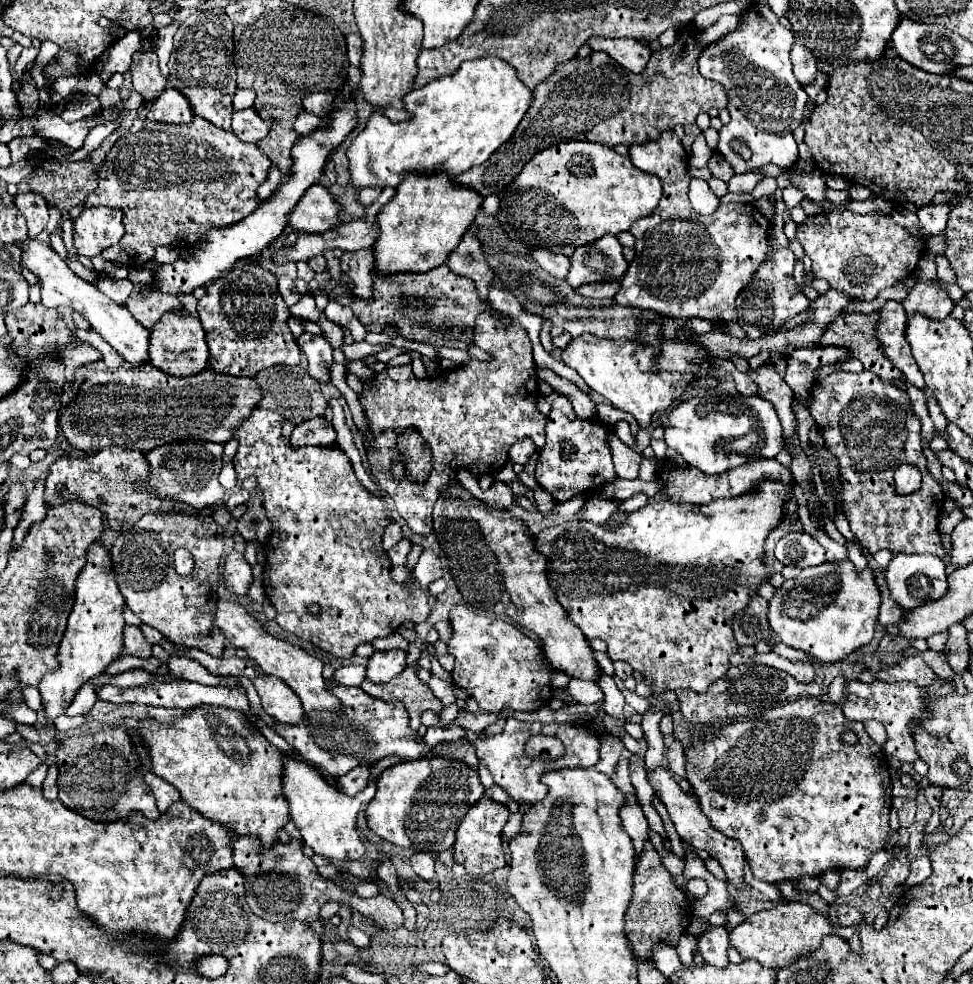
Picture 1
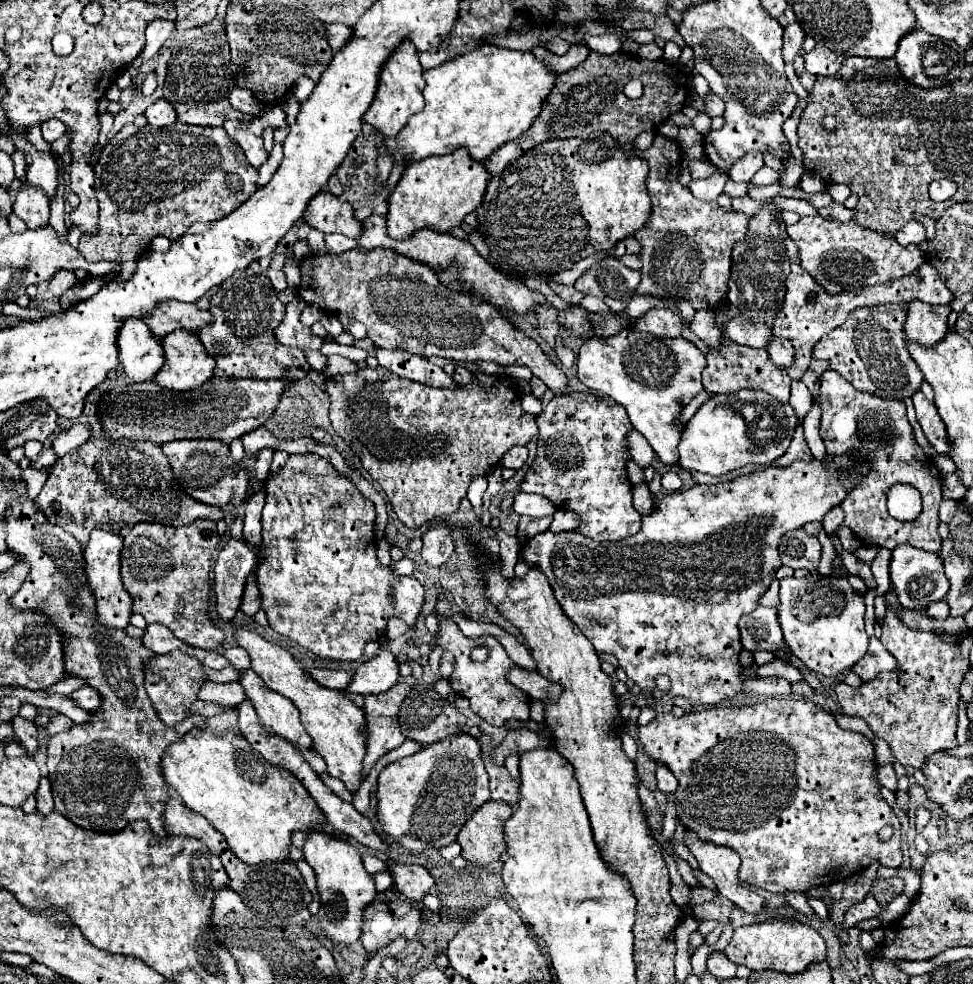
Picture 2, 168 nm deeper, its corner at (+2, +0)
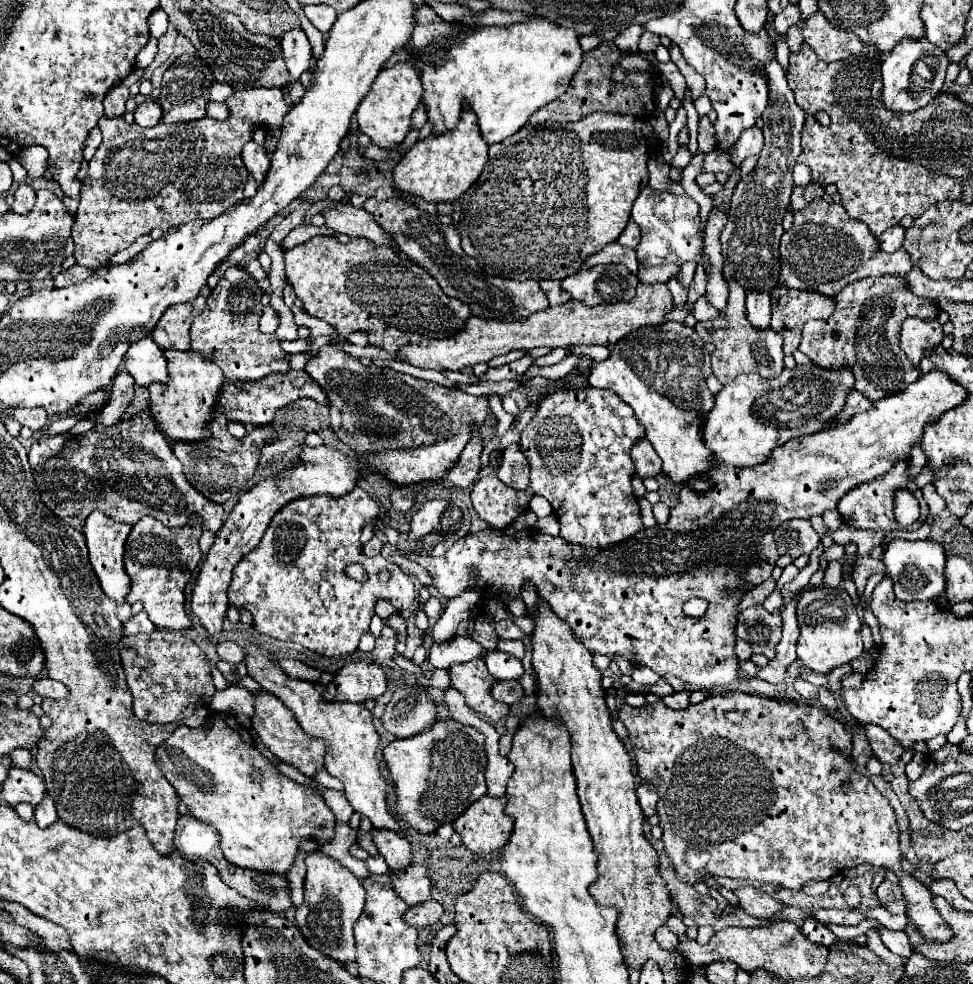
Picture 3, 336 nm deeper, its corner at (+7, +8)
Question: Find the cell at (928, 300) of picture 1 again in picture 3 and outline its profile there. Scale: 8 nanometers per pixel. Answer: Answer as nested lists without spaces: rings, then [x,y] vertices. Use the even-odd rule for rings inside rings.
[[[907,317],[901,327],[901,349],[907,353],[909,361],[919,367],[921,357],[927,349],[939,345],[943,339],[941,323],[935,321],[923,321],[917,317]]]

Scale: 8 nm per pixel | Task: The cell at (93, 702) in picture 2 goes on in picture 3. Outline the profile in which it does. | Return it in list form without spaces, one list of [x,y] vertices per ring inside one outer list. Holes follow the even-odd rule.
[[[39,679],[33,683],[33,691],[41,697],[51,697],[51,699],[63,699],[67,697],[67,685],[63,685],[61,681],[53,681],[53,679]]]

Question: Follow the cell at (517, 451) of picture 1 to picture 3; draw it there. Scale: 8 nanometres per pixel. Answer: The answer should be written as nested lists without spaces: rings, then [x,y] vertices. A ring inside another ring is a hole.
[[[513,443],[509,447],[503,449],[503,461],[501,461],[501,467],[497,471],[497,477],[511,485],[513,489],[527,489],[527,483],[529,483],[529,463],[523,455],[523,451],[519,449],[519,443]]]

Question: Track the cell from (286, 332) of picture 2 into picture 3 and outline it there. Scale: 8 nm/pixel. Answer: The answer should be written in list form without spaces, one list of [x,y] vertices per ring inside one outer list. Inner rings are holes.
[[[267,305],[263,309],[263,317],[259,321],[259,329],[261,329],[261,333],[275,333],[277,327],[279,327],[279,313],[271,305]]]

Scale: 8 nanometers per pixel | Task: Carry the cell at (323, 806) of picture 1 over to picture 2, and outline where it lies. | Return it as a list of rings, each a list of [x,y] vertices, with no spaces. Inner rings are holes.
[[[308,831],[308,839],[304,845],[304,859],[306,863],[314,869],[316,873],[316,889],[320,893],[320,913],[318,913],[318,925],[320,929],[326,933],[326,939],[342,945],[342,947],[350,947],[352,943],[356,943],[362,935],[362,911],[376,899],[376,889],[374,889],[374,881],[372,877],[366,873],[362,859],[360,859],[360,851],[342,839],[336,837],[328,837],[324,831]]]

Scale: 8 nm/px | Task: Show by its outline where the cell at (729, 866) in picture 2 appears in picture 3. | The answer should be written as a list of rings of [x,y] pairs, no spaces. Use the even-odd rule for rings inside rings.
[[[739,887],[735,889],[735,895],[739,899],[739,907],[745,909],[745,913],[753,917],[773,919],[785,907],[781,901],[775,901],[765,891],[755,889],[755,887]]]

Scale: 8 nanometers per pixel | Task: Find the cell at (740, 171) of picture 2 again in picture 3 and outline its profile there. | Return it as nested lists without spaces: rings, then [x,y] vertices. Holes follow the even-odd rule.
[[[757,127],[747,129],[747,131],[741,133],[739,141],[733,145],[731,159],[735,161],[735,165],[741,165],[747,157],[759,155],[761,153],[761,147],[763,147],[763,133]]]

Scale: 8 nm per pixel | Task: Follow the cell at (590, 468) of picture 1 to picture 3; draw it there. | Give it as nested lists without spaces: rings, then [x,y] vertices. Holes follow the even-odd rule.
[[[595,387],[559,389],[559,393],[551,393],[551,397],[545,397],[539,403],[535,417],[521,433],[519,445],[523,455],[529,459],[529,467],[531,467],[529,487],[523,493],[519,493],[517,489],[503,485],[503,481],[499,481],[497,477],[481,477],[471,493],[473,507],[477,515],[483,521],[487,521],[493,529],[505,529],[527,509],[529,499],[533,495],[541,495],[551,503],[555,515],[559,517],[563,539],[581,543],[585,547],[615,545],[635,535],[643,527],[637,497],[633,495],[633,487],[631,487],[631,473],[635,471],[635,467],[629,457],[629,449],[641,437],[645,437],[645,429],[639,427],[633,409],[627,403],[623,403],[617,397],[617,393],[611,393],[609,389],[595,389]]]

